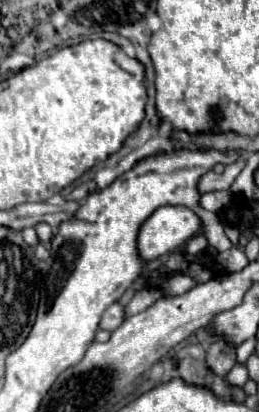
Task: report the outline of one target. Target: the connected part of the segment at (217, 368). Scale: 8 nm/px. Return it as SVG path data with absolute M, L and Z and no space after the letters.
M217 341L217 343L213 343L209 347L209 351L207 351L207 367L215 375L225 377L231 371L233 365L235 365L235 351L231 347L227 347L221 341Z

